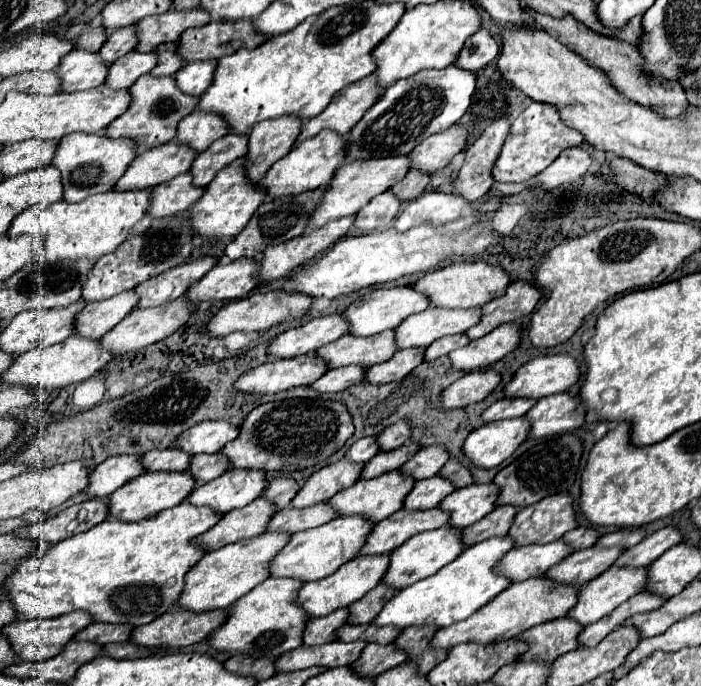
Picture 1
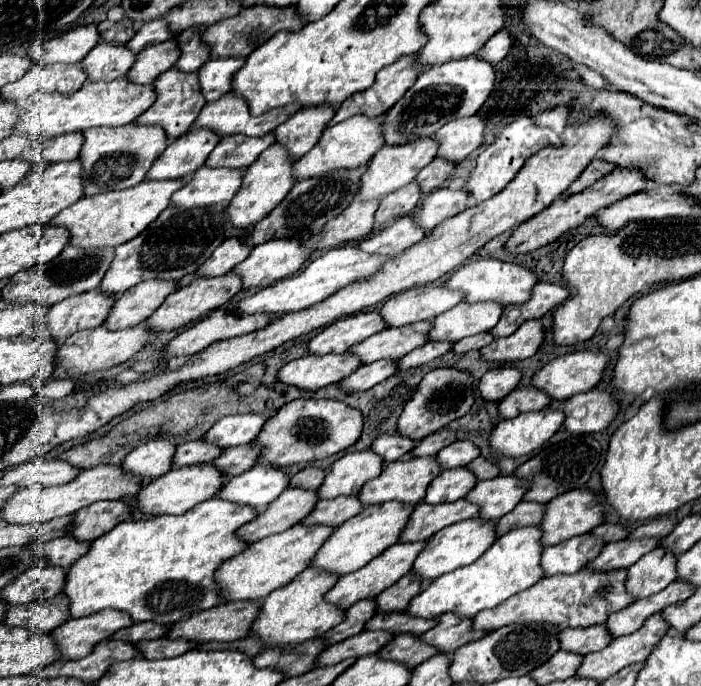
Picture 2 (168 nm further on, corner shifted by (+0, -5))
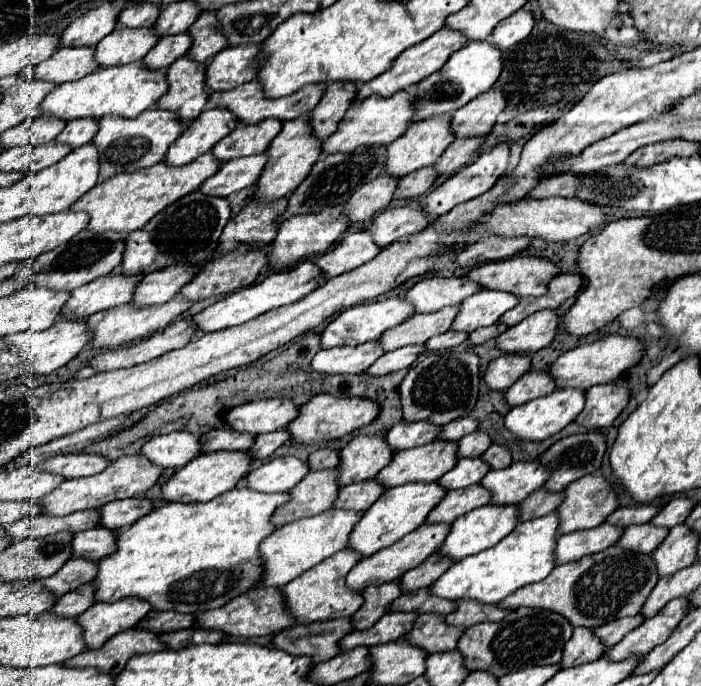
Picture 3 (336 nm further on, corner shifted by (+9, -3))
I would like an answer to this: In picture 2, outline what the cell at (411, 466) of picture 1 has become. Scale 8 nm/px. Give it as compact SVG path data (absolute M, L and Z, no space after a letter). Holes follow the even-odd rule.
M456 440L454 444L440 450L436 458L438 458L442 470L448 470L448 468L466 466L478 456L480 456L480 448L476 444L472 444L470 440Z

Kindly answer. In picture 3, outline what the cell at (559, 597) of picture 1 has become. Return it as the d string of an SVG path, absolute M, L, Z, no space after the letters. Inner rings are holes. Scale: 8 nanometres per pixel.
M611 546L603 552L591 554L589 558L555 566L545 580L513 592L509 598L499 602L499 608L507 610L527 606L551 610L565 616L573 626L595 628L617 618L635 616L657 580L657 570L653 570L653 562L649 562L647 554L633 554L629 550Z

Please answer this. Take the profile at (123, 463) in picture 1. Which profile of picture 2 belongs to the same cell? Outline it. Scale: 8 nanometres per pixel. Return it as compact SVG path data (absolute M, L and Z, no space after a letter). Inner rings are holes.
M150 440L134 448L122 462L126 472L132 472L140 478L158 478L174 468L174 452L176 444L170 440Z

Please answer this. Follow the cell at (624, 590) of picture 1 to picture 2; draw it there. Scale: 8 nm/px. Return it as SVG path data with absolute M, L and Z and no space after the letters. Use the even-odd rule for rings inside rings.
M662 548L648 552L634 566L628 568L628 580L626 580L628 592L636 598L646 598L650 594L664 590L678 576L676 562L678 556L662 552Z

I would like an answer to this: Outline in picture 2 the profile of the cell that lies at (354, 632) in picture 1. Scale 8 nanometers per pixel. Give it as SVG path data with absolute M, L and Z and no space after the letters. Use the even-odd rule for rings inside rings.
M376 612L374 618L366 624L368 630L390 630L394 634L410 632L416 636L422 636L422 632L428 632L438 624L438 618L434 620L414 620L414 616L406 616L406 612Z

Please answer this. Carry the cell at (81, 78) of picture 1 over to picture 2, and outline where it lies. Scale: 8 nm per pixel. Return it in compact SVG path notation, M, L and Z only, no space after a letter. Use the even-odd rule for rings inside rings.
M100 42L86 58L84 70L88 80L114 80L124 78L132 64L136 62L136 52L130 52L126 46L114 46L108 42Z

